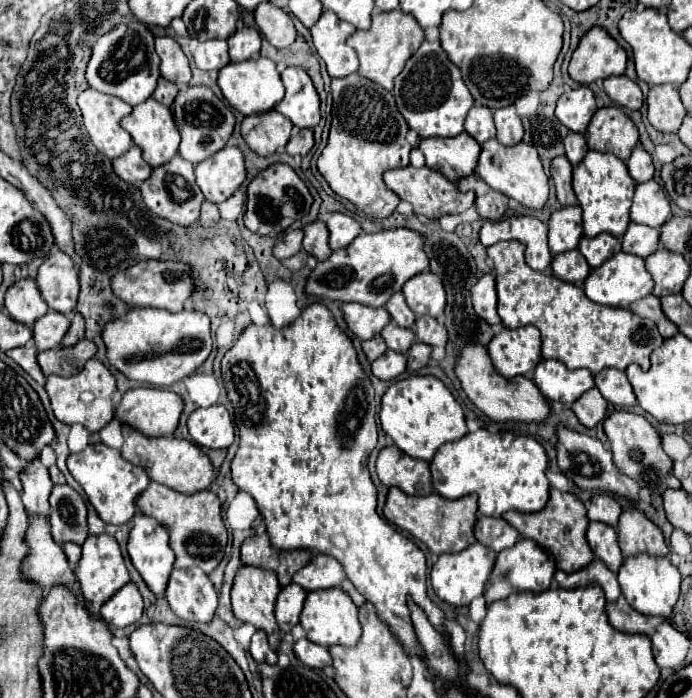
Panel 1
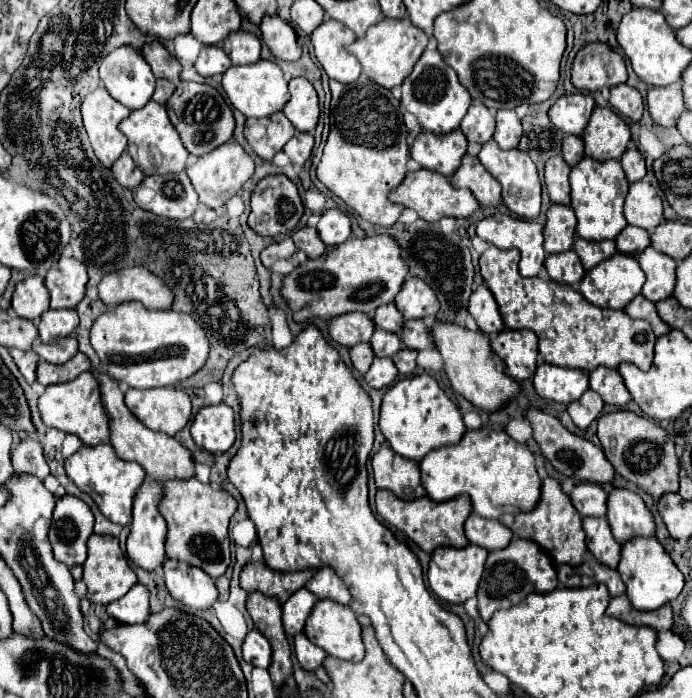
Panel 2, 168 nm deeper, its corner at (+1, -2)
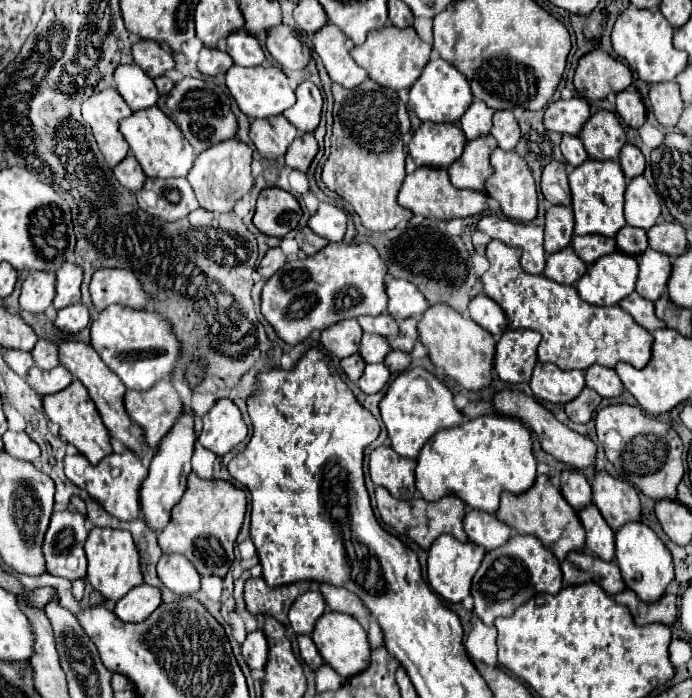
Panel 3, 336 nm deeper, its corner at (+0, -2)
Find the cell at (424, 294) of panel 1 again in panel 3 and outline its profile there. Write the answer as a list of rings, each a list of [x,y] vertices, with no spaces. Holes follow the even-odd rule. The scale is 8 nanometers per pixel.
[[[387,278],[385,292],[389,296],[387,314],[395,320],[405,320],[415,314],[423,314],[427,310],[427,300],[419,292],[419,288],[407,280]]]

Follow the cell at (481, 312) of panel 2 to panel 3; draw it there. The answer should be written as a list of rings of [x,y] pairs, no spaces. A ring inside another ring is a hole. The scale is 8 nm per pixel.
[[[479,294],[471,300],[469,314],[473,322],[491,332],[495,338],[499,338],[507,330],[507,318],[501,312],[501,306],[495,300],[489,300],[485,294]]]

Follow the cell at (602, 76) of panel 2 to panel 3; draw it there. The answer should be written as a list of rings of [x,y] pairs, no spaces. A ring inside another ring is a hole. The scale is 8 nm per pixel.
[[[593,50],[579,60],[575,70],[575,90],[587,100],[603,100],[611,92],[623,92],[633,82],[631,70],[601,50]]]

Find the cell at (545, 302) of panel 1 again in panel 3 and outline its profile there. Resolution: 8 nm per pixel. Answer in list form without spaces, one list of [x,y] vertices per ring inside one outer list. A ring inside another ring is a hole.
[[[491,240],[487,246],[489,270],[481,276],[485,294],[495,300],[509,322],[511,330],[529,328],[539,332],[541,344],[537,348],[539,362],[557,364],[561,370],[587,370],[591,364],[615,368],[619,360],[635,368],[643,368],[651,360],[651,334],[631,320],[621,306],[601,308],[581,300],[575,286],[561,286],[545,276],[533,276],[519,266],[521,250]]]

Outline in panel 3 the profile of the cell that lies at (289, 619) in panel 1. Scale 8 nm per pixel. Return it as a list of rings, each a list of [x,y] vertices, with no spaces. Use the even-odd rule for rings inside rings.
[[[305,592],[299,596],[291,610],[289,610],[289,622],[295,634],[311,634],[315,628],[315,622],[325,614],[327,604],[321,596],[321,592]]]

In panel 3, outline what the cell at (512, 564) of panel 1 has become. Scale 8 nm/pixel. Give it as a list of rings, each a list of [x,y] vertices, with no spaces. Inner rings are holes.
[[[511,536],[501,548],[489,550],[481,562],[481,568],[477,570],[477,576],[473,576],[471,584],[471,596],[475,600],[473,612],[479,616],[481,622],[493,624],[499,616],[513,614],[515,608],[525,604],[535,594],[547,592],[557,594],[563,586],[559,560],[537,540],[535,536]]]

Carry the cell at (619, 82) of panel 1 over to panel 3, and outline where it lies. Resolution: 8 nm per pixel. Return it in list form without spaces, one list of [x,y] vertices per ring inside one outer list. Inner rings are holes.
[[[629,86],[617,94],[617,114],[631,128],[641,128],[645,124],[645,106],[635,86]]]

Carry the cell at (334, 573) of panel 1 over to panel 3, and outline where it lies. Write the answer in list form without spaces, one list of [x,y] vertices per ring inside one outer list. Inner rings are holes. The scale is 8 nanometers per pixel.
[[[319,584],[319,590],[321,590],[329,610],[349,614],[357,620],[371,616],[371,612],[365,608],[365,604],[361,604],[361,598],[357,598],[353,592],[345,590],[345,588],[331,586],[331,584]]]

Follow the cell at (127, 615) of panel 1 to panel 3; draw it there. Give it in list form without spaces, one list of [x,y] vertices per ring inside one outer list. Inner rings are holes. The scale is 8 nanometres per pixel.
[[[141,584],[129,590],[129,594],[117,602],[115,614],[123,622],[143,622],[159,604],[161,604],[161,590],[149,584]]]

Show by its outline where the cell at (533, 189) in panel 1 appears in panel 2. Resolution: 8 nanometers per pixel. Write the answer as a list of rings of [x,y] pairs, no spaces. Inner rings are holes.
[[[488,140],[482,146],[478,158],[480,158],[480,164],[484,164],[484,168],[500,182],[504,204],[512,212],[516,212],[518,216],[538,218],[540,206],[542,206],[542,184],[540,184],[538,170],[536,170],[536,164],[532,162],[532,158],[526,152],[520,152],[518,148],[514,148],[514,150],[500,150],[494,140]]]

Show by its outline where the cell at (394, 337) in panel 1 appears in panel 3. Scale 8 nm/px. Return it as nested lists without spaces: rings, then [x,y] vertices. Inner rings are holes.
[[[363,334],[361,338],[361,344],[359,344],[359,356],[367,362],[367,364],[373,364],[373,362],[383,362],[383,358],[387,356],[389,352],[389,342],[381,336],[373,336],[373,334]]]

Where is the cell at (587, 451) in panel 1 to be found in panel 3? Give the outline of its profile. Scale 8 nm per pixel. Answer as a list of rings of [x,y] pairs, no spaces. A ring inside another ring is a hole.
[[[505,388],[505,390],[501,390],[501,392],[495,392],[495,396],[493,396],[493,406],[495,406],[495,412],[497,412],[497,414],[513,416],[513,418],[521,420],[523,424],[527,424],[527,426],[537,434],[537,438],[539,438],[543,450],[549,452],[549,454],[553,454],[557,460],[561,460],[561,462],[565,462],[565,464],[569,464],[569,466],[573,466],[573,468],[585,468],[585,466],[591,466],[591,464],[595,462],[597,446],[595,446],[589,438],[585,438],[585,436],[581,436],[581,434],[569,430],[565,424],[561,424],[545,406],[541,406],[541,404],[539,404],[537,400],[533,400],[531,396],[525,396],[525,394],[519,392],[519,390],[509,390],[509,388]]]

